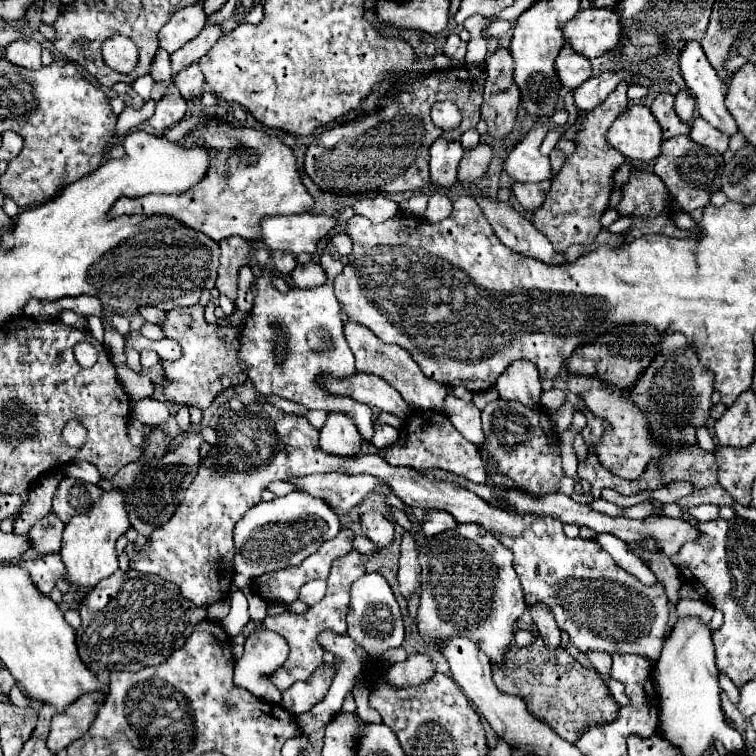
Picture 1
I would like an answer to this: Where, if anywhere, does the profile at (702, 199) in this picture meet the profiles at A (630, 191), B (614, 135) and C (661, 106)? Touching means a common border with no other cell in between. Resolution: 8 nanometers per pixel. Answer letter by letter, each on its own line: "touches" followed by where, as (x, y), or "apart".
A: touches (662, 182)
B: touches (660, 152)
C: touches (676, 135)

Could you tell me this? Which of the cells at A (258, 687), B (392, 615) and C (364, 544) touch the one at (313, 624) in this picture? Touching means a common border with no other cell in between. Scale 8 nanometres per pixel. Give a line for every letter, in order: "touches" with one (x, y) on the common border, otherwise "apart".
A: touches (284, 661)
B: touches (349, 601)
C: touches (359, 552)

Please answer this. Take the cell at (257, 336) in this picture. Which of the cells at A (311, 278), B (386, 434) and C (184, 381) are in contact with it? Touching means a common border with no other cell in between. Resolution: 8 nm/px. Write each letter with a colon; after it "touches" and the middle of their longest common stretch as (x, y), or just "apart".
A: touches (314, 286)
B: touches (373, 430)
C: touches (238, 359)

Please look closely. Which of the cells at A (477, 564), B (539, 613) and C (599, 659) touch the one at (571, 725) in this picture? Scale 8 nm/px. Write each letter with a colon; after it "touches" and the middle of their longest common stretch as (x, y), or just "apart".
A: touches (505, 657)
B: touches (546, 647)
C: touches (595, 671)

